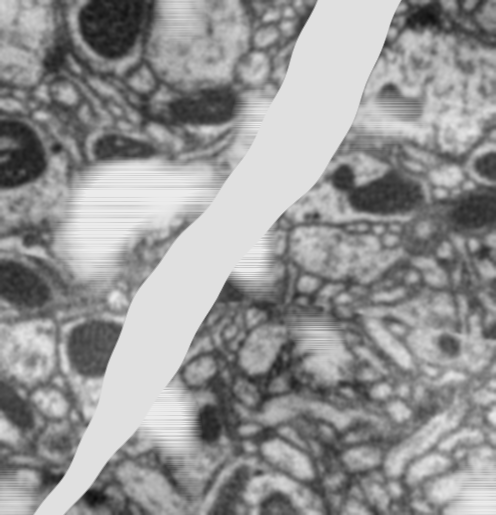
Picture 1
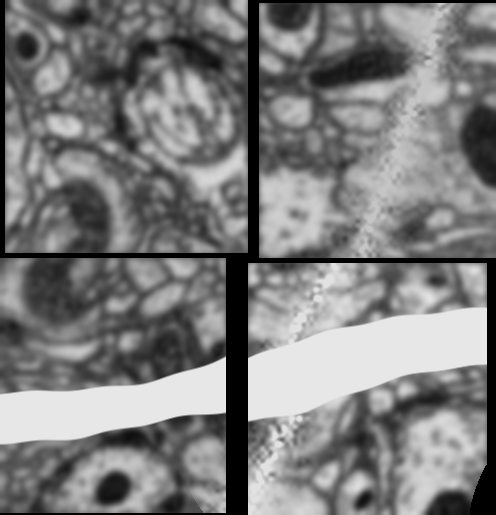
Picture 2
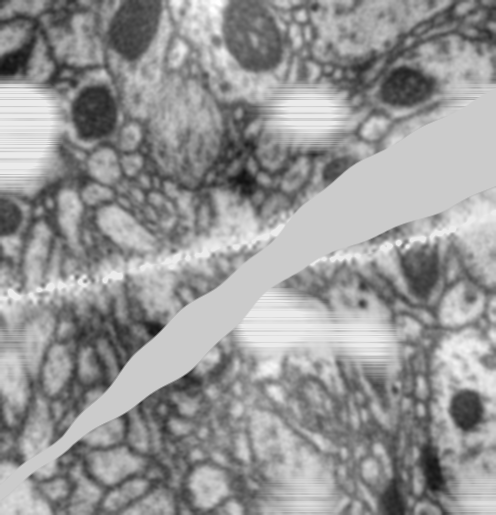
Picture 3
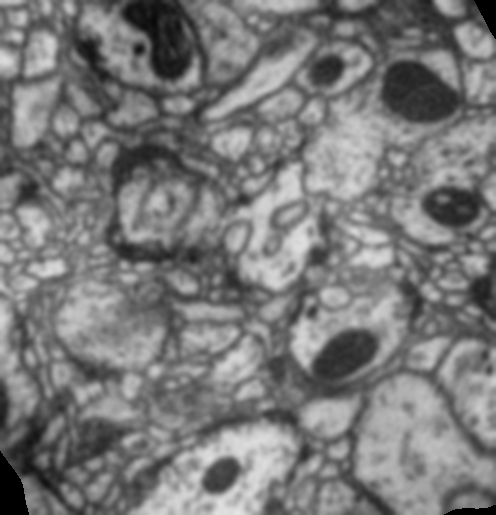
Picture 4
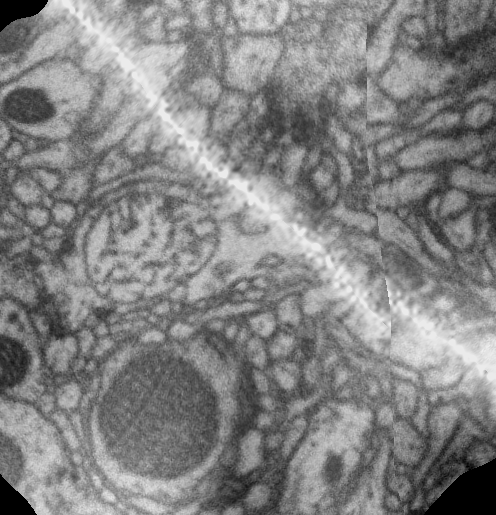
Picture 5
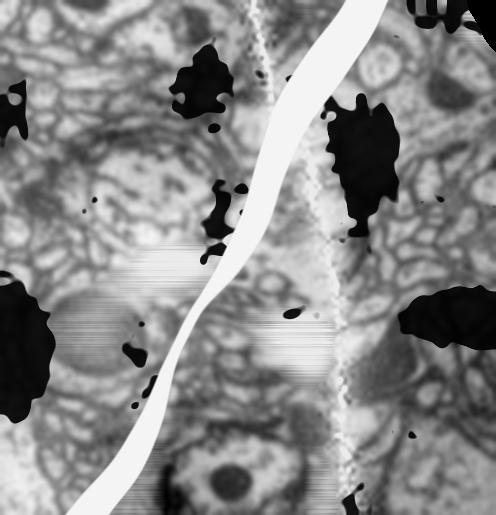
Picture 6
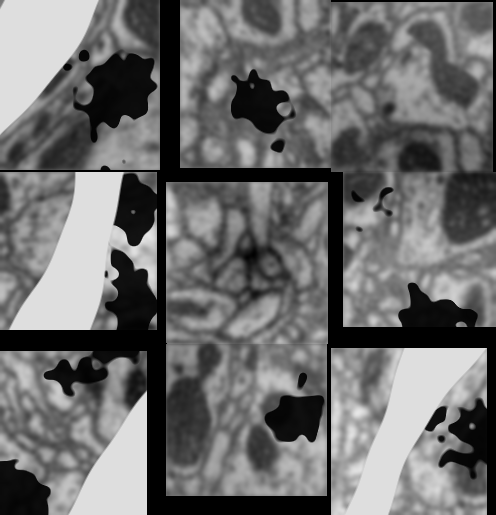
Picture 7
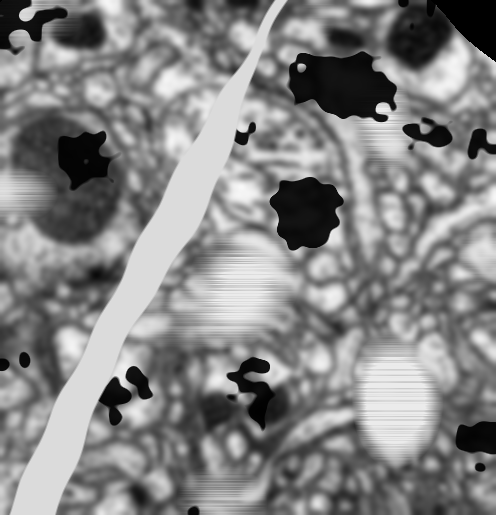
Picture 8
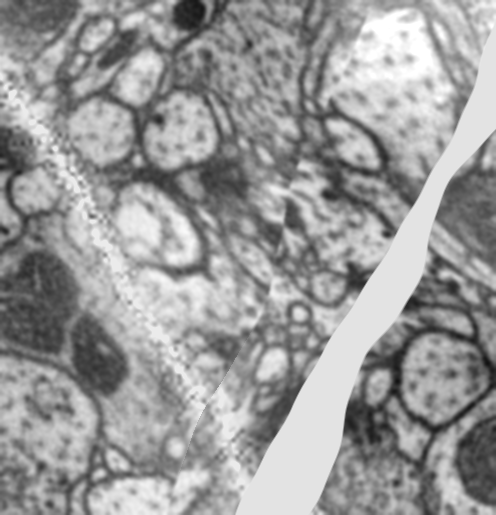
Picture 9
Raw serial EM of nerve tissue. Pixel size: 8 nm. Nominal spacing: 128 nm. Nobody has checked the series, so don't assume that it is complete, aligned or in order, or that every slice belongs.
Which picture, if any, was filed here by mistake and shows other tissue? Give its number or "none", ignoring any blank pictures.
9

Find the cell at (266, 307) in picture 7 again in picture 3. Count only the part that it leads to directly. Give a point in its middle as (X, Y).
(210, 484)

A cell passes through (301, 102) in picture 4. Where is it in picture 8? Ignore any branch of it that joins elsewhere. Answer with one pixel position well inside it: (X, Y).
(477, 249)

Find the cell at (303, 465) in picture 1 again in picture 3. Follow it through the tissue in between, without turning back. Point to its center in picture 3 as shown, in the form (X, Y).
(40, 234)

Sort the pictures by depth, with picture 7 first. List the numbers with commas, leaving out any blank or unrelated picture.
7, 1, 3, 4, 2, 6, 5, 8

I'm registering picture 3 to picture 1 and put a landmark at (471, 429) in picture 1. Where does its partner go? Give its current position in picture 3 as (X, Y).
(169, 471)

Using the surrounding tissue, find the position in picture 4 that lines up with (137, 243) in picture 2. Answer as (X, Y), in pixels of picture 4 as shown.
(172, 332)

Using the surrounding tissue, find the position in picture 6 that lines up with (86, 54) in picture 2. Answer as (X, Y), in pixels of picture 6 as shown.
(29, 185)

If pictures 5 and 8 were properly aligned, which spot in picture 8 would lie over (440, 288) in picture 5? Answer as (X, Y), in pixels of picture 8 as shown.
(265, 449)

